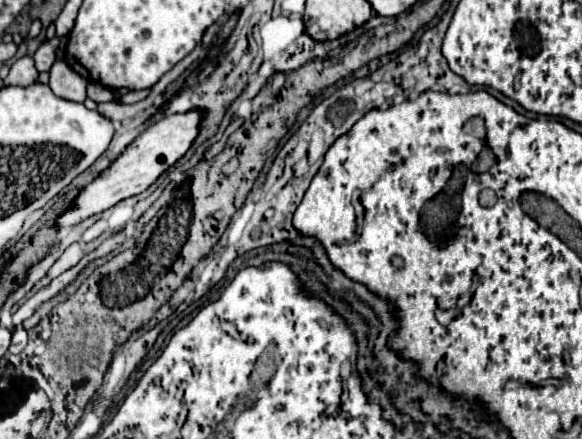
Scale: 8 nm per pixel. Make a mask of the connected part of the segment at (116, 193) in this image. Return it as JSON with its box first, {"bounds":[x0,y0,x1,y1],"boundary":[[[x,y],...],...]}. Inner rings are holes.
{"bounds":[55,111,201,229],"boundary":[[[199,111],[177,113],[177,115],[169,115],[161,121],[157,121],[149,129],[145,129],[137,139],[133,139],[119,153],[119,157],[107,169],[101,171],[101,175],[97,179],[93,179],[87,187],[81,189],[81,193],[75,199],[75,205],[57,217],[55,227],[59,227],[59,229],[73,227],[73,225],[81,223],[83,219],[87,219],[95,213],[101,213],[101,211],[117,205],[119,201],[145,191],[167,167],[171,167],[177,159],[181,159],[187,153],[193,139],[197,137],[199,119],[201,119]]]}

